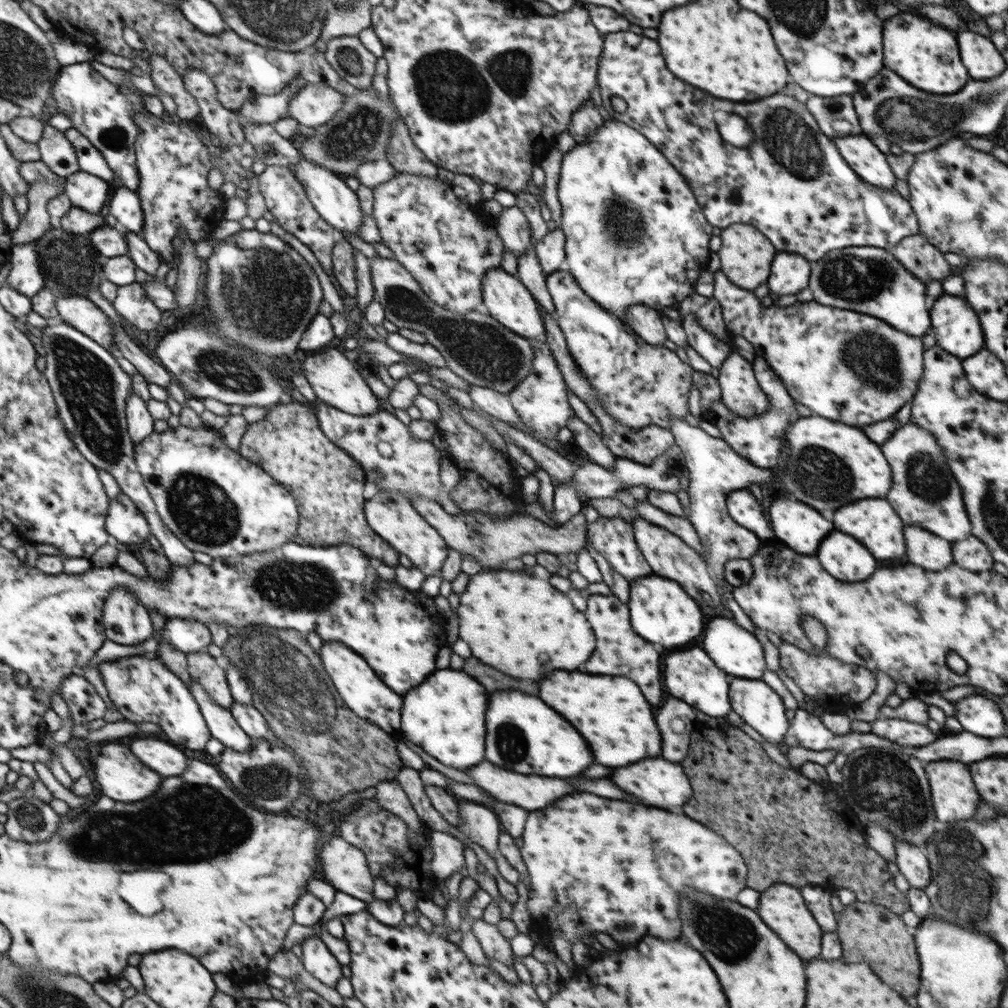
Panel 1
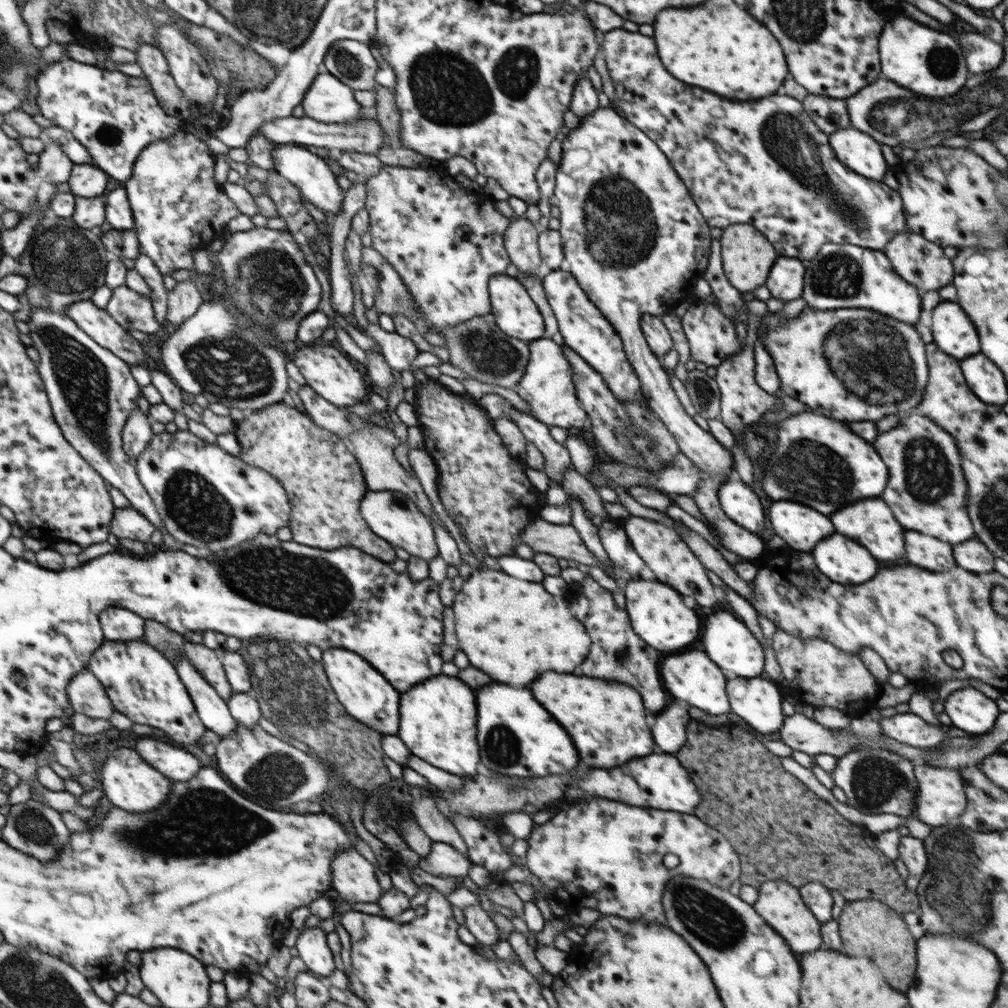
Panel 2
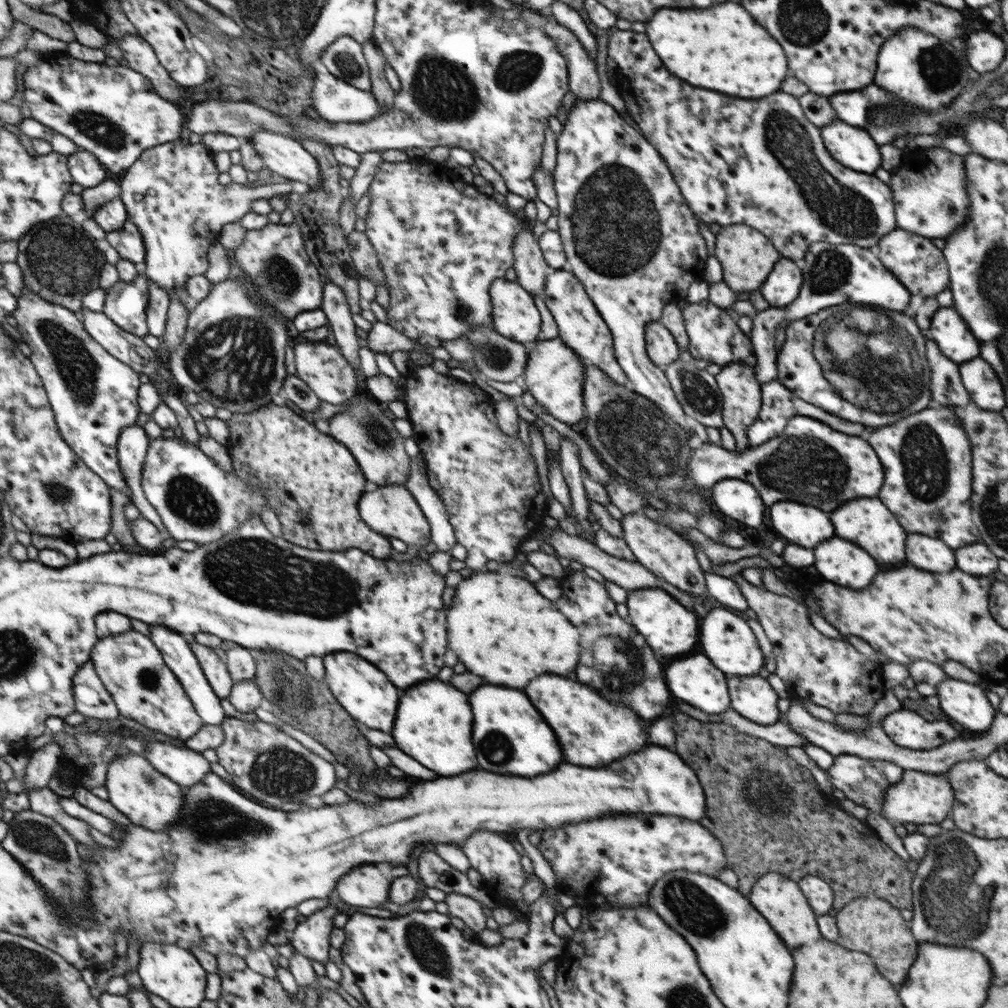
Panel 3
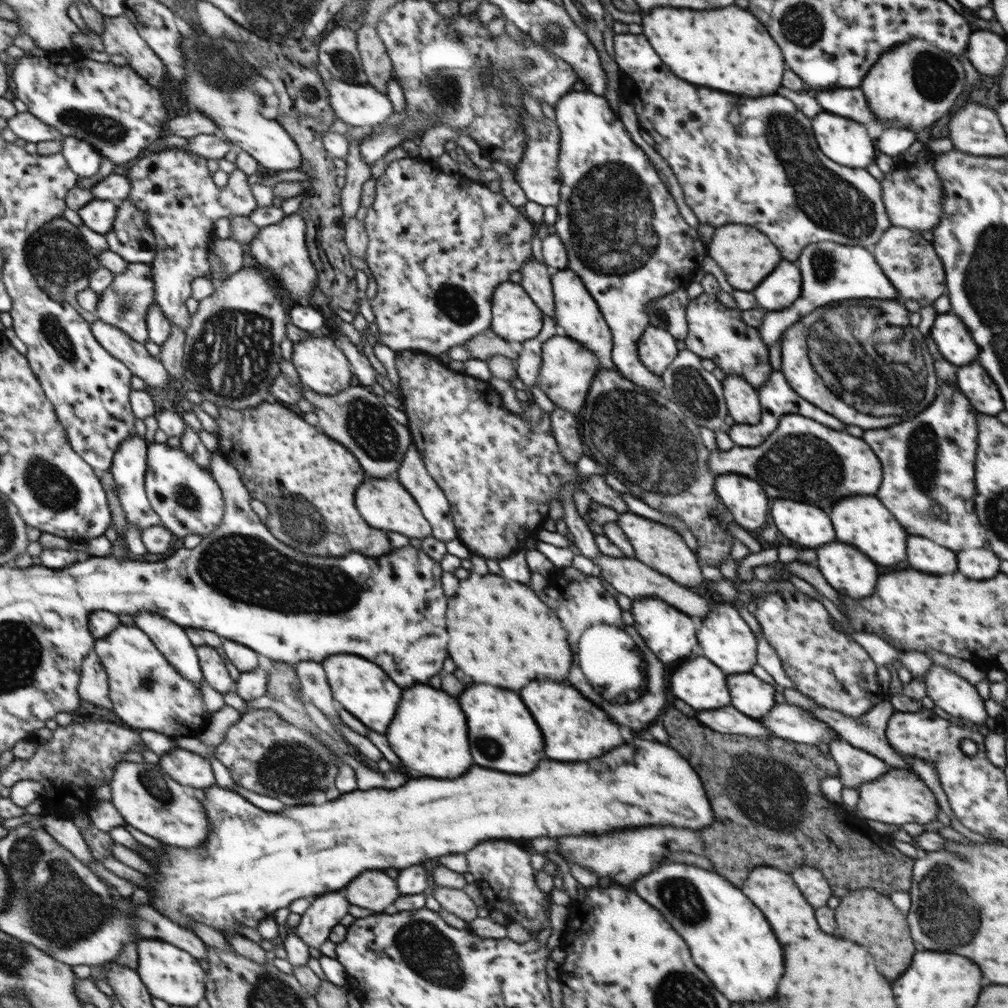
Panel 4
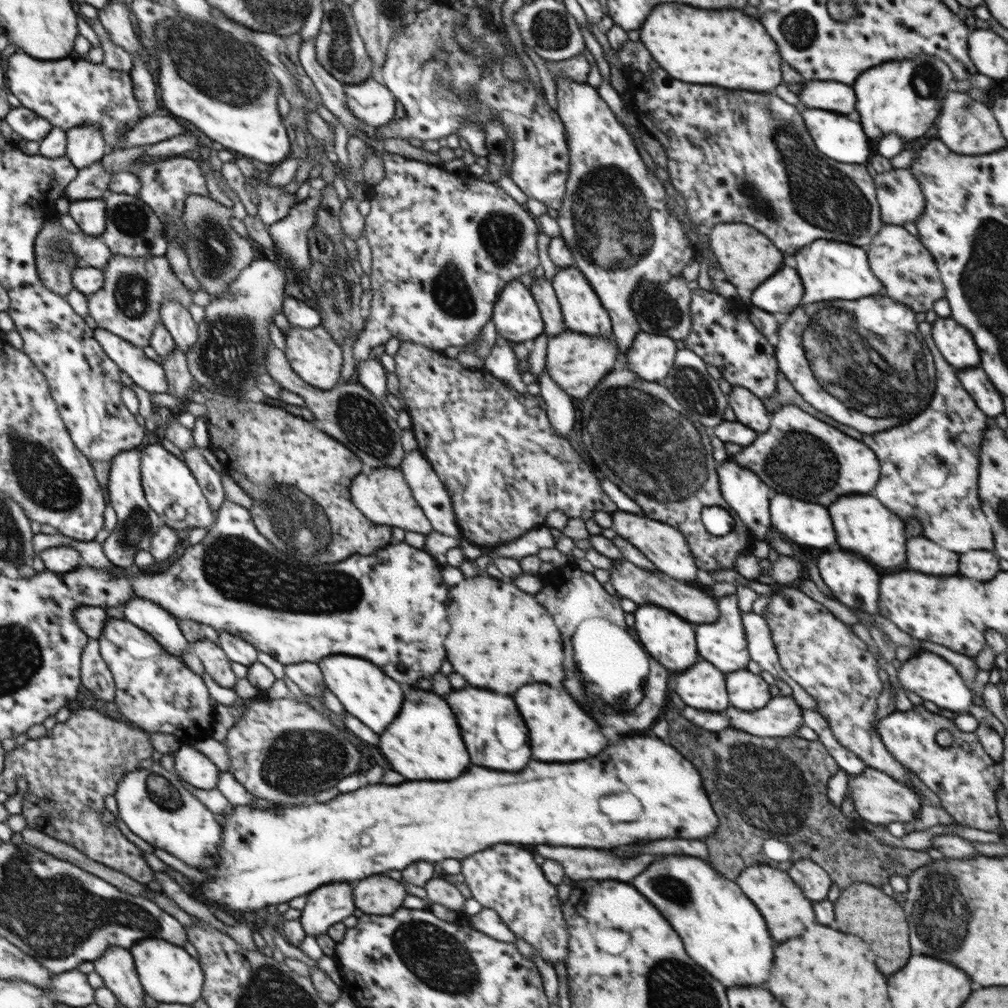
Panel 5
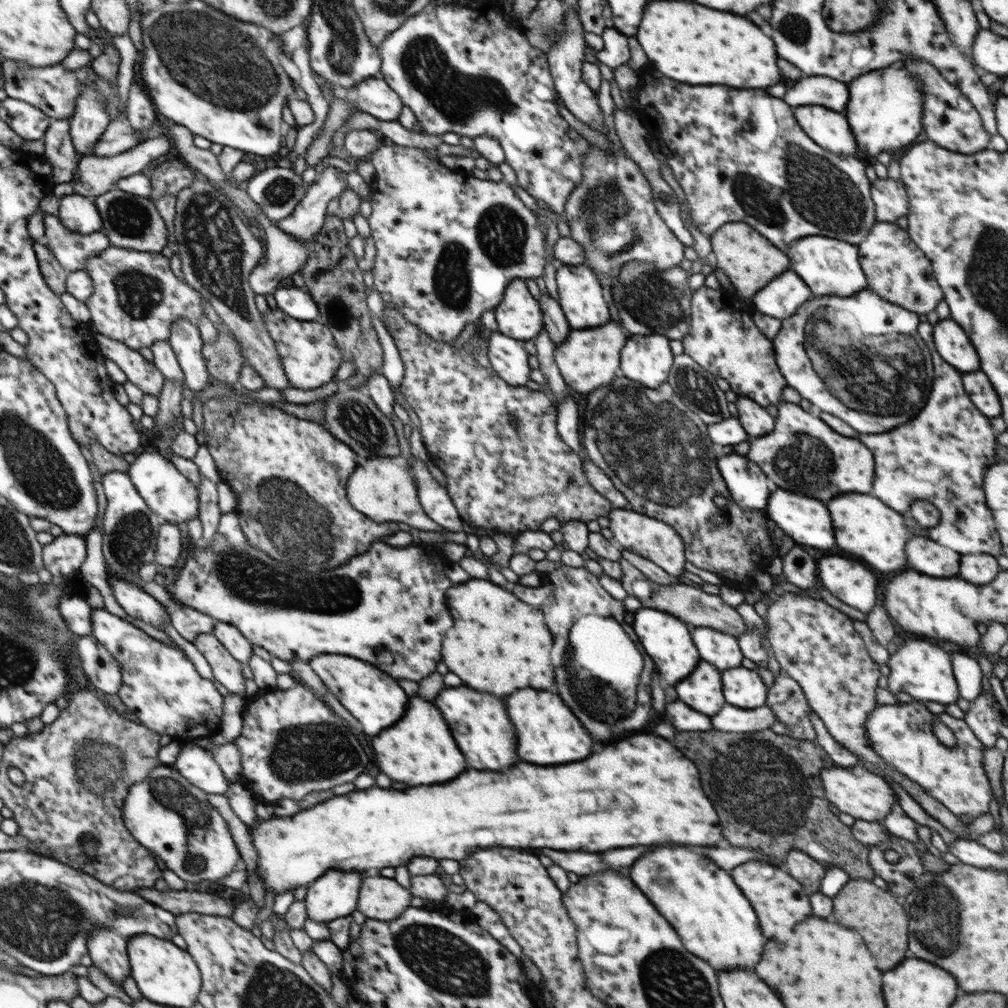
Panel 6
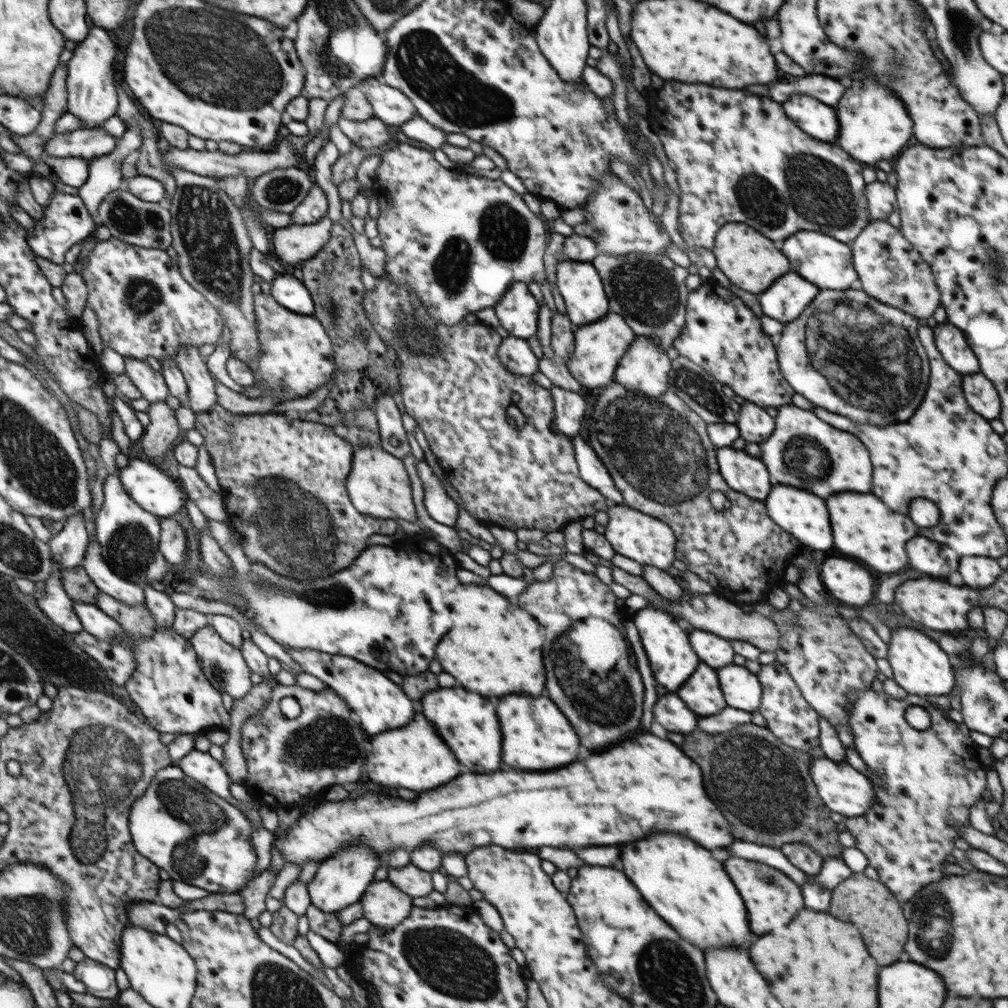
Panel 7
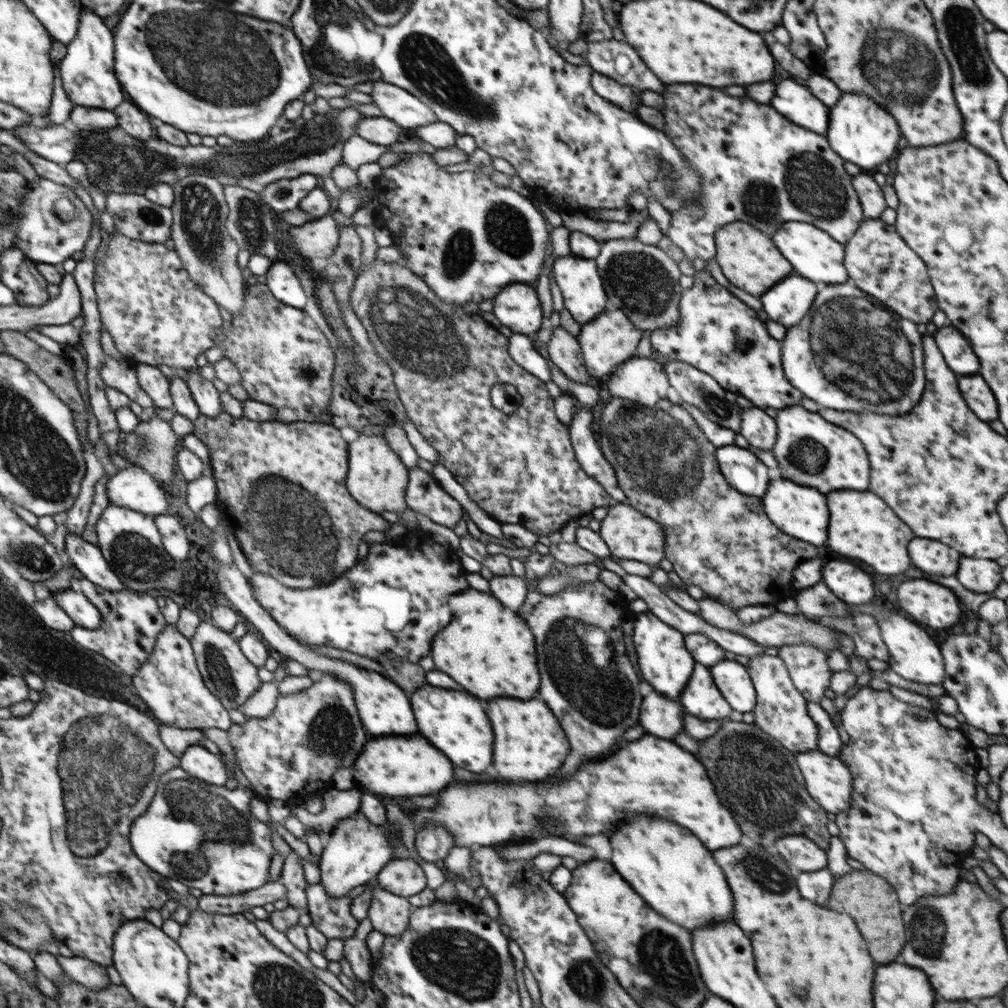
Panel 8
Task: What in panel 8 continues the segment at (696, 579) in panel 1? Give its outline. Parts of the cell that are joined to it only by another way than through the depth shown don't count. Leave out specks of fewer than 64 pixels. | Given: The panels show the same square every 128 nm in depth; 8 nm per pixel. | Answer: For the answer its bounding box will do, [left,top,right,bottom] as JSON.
[600,503,665,569]

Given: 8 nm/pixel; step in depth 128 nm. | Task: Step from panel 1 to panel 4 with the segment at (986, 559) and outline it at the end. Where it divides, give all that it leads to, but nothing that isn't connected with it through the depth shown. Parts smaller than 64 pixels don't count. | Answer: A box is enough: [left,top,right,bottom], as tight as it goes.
[958,548,1000,580]

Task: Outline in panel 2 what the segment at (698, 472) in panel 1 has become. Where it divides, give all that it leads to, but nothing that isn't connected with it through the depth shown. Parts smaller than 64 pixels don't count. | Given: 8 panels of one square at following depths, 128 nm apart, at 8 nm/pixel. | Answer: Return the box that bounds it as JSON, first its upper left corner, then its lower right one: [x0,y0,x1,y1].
[553,107,767,559]

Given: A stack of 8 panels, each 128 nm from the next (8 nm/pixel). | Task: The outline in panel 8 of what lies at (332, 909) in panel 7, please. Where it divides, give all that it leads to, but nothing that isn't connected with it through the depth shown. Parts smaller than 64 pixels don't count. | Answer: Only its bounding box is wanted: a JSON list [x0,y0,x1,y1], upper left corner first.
[319,816,398,897]

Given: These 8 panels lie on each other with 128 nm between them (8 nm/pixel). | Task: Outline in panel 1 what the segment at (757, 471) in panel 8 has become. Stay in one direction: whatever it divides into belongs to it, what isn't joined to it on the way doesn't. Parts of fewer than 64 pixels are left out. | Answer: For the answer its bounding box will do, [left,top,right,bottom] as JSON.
[727,490,775,541]

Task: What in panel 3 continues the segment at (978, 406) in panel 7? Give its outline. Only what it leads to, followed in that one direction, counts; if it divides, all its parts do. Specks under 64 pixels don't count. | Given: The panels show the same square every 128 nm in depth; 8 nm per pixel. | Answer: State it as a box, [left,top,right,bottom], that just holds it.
[959,357,1007,412]

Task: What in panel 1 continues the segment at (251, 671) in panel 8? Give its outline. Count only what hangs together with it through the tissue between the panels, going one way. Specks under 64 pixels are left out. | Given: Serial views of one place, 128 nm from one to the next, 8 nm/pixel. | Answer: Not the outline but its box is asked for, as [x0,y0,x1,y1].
[187,650,232,710]

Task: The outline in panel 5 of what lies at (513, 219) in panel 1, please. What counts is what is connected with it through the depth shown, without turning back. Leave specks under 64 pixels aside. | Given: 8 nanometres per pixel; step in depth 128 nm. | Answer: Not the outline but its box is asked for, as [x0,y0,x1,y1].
[530,276,566,338]

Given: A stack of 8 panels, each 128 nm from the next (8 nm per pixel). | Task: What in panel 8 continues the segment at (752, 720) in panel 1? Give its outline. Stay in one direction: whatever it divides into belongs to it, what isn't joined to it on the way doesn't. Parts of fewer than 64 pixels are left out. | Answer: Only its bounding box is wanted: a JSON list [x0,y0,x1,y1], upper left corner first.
[709,659,757,715]

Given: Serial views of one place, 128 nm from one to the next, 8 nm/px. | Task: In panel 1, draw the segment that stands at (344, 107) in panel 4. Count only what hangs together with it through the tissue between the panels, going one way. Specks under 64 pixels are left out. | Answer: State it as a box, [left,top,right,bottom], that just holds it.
[288,82,344,126]

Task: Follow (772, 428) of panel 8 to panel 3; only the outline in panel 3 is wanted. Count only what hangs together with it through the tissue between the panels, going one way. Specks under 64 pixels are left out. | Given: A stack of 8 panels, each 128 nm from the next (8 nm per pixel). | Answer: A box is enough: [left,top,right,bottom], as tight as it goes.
[715,364,762,450]

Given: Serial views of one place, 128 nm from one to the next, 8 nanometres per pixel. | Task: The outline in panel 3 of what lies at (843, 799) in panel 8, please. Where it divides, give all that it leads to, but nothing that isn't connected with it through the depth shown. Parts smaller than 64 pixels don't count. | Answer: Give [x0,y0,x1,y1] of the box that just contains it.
[881,770,955,824]

